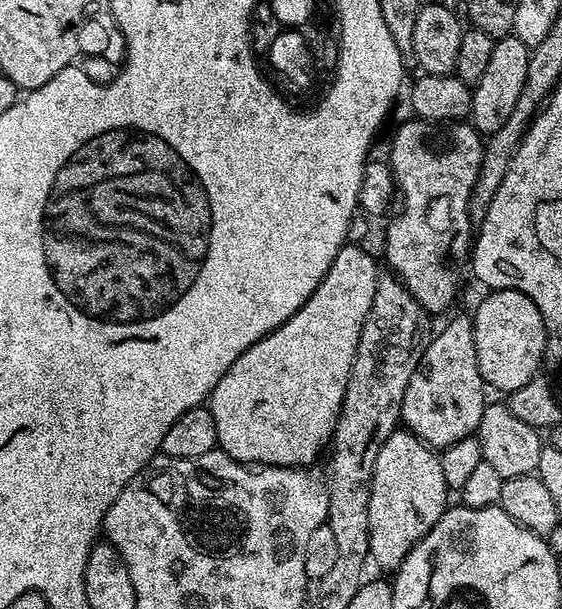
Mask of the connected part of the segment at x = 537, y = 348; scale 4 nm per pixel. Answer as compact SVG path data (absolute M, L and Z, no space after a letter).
M513 287L491 290L472 311L474 321L474 340L476 341L476 361L480 365L482 380L487 388L503 393L518 391L520 385L528 385L530 379L539 374L538 366L543 366L546 353L546 326L544 317L540 317L540 309L524 293L515 291Z

